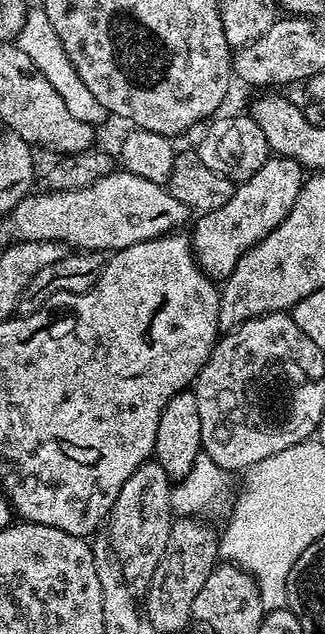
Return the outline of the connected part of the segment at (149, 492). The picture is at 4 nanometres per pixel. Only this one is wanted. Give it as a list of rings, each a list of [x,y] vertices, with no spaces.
[[[150,461],[139,465],[131,477],[119,489],[119,497],[115,501],[108,520],[109,543],[121,562],[119,571],[126,580],[141,579],[148,581],[155,573],[163,553],[167,549],[169,534],[175,522],[174,509],[171,502],[171,480],[165,474],[163,465]]]

